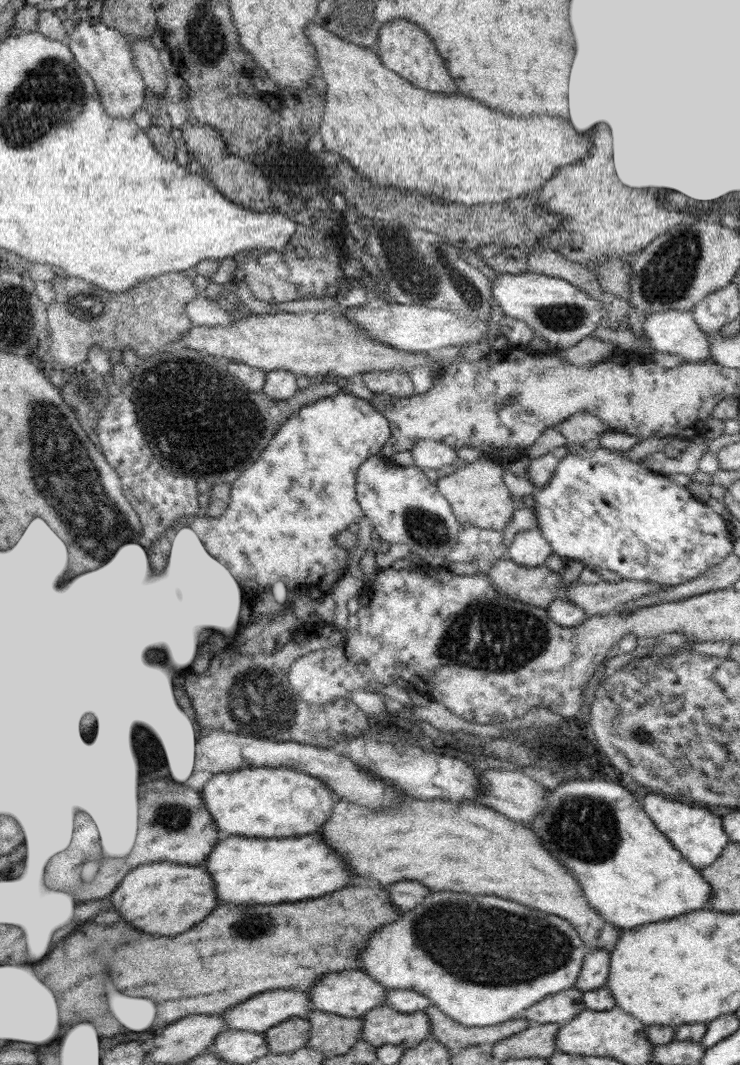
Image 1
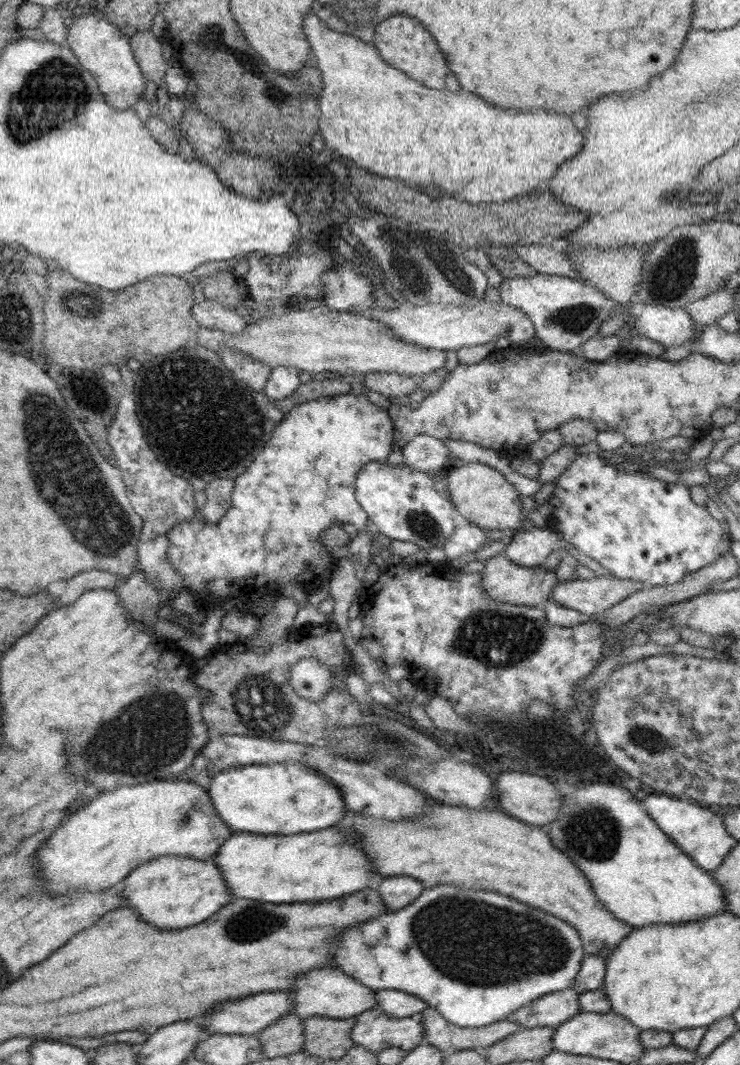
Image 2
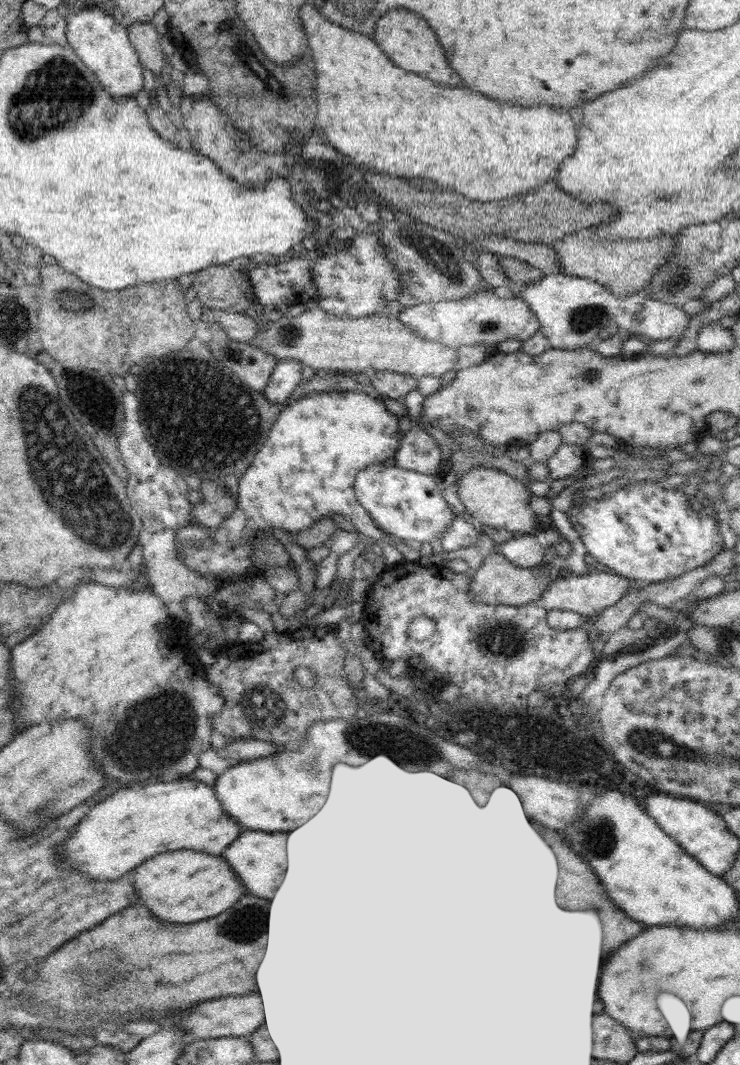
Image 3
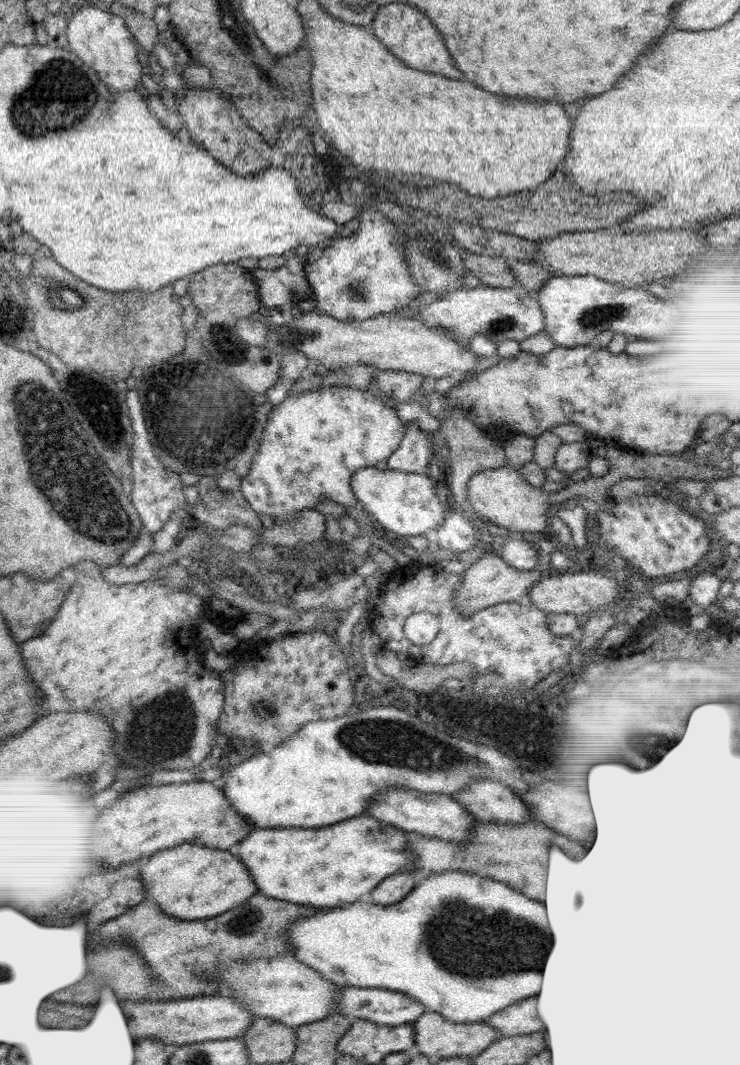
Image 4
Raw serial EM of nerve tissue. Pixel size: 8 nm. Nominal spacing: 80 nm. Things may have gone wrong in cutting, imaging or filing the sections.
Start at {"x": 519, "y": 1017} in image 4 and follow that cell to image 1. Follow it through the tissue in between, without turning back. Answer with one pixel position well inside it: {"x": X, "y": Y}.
{"x": 559, "y": 1008}

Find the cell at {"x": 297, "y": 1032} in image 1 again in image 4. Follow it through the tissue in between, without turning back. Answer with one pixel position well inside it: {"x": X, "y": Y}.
{"x": 269, "y": 1042}

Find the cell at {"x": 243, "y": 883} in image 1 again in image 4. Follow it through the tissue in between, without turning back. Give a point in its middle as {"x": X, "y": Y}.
{"x": 329, "y": 866}

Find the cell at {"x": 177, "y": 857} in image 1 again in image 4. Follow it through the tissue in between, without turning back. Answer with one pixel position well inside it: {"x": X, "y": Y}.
{"x": 193, "y": 812}

